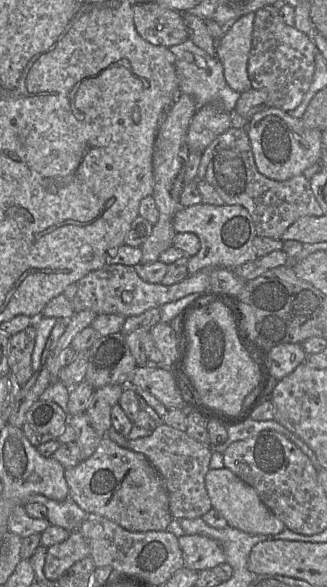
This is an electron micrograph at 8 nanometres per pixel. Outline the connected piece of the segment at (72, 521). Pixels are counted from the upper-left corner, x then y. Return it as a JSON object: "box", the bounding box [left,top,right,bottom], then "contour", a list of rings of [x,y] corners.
{"box":[25,495,87,530],"contour":[[[30,495],[25,499],[25,503],[40,503],[47,508],[47,520],[51,525],[55,525],[68,530],[79,530],[87,512],[81,509],[70,497],[64,501],[55,501],[43,495]]]}

